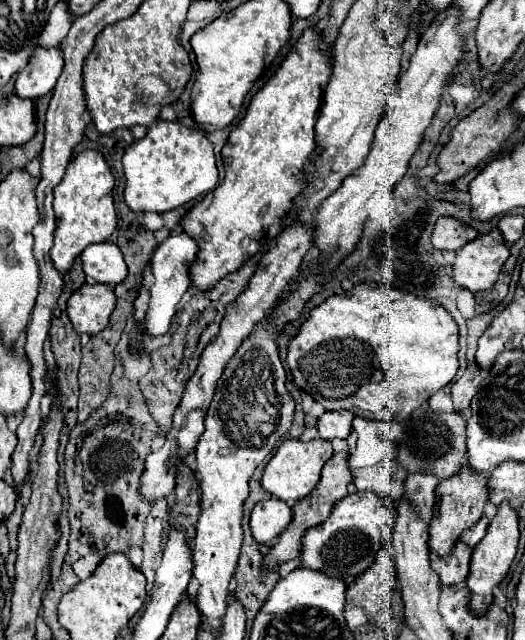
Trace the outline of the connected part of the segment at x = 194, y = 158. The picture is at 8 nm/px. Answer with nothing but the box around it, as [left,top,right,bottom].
[122,120,218,212]

